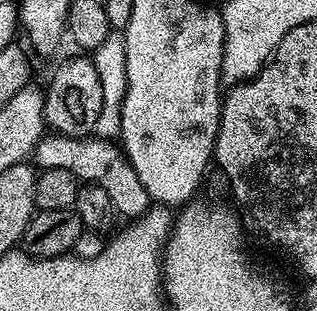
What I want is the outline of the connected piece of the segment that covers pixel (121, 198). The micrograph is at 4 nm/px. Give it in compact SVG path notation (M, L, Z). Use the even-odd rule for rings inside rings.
M49 134L42 138L32 151L32 159L38 169L62 168L71 170L77 175L78 181L98 184L107 190L107 198L111 198L111 206L118 217L136 218L144 216L151 207L149 192L139 182L139 174L131 166L131 162L125 157L124 151L116 143L109 140L93 140L94 138L82 138L80 136L62 136Z

